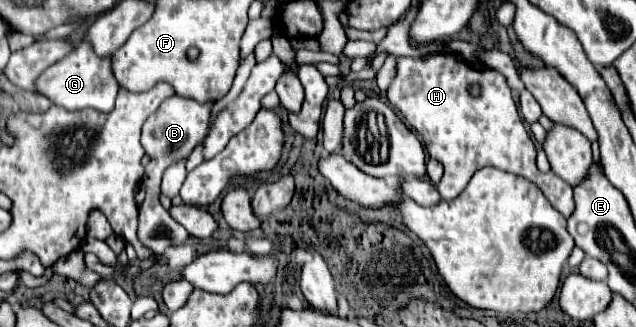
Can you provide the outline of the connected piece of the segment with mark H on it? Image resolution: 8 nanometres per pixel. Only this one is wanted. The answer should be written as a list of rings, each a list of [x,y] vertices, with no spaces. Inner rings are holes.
[[[439,54],[429,58],[397,57],[397,74],[386,92],[386,98],[395,106],[407,124],[421,134],[429,158],[439,160],[445,168],[441,182],[437,184],[443,200],[457,198],[471,176],[483,166],[495,166],[505,172],[519,174],[541,188],[545,198],[565,218],[573,212],[573,190],[565,186],[561,178],[541,174],[535,164],[535,146],[519,118],[511,90],[505,84],[505,76],[499,72],[475,72],[465,64],[461,56]],[[407,76],[411,82],[401,84],[399,78]],[[471,86],[479,86],[479,96],[471,94]]]

